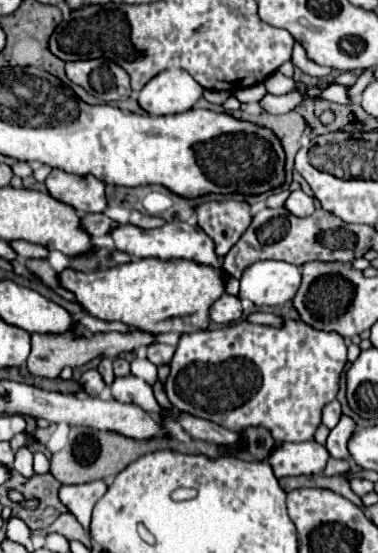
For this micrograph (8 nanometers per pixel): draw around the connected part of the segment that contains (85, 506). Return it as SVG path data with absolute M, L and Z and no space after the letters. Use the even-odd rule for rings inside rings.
M104 481L84 483L84 485L62 485L60 501L70 509L70 513L80 521L84 531L90 529L90 517L96 501L106 493Z

